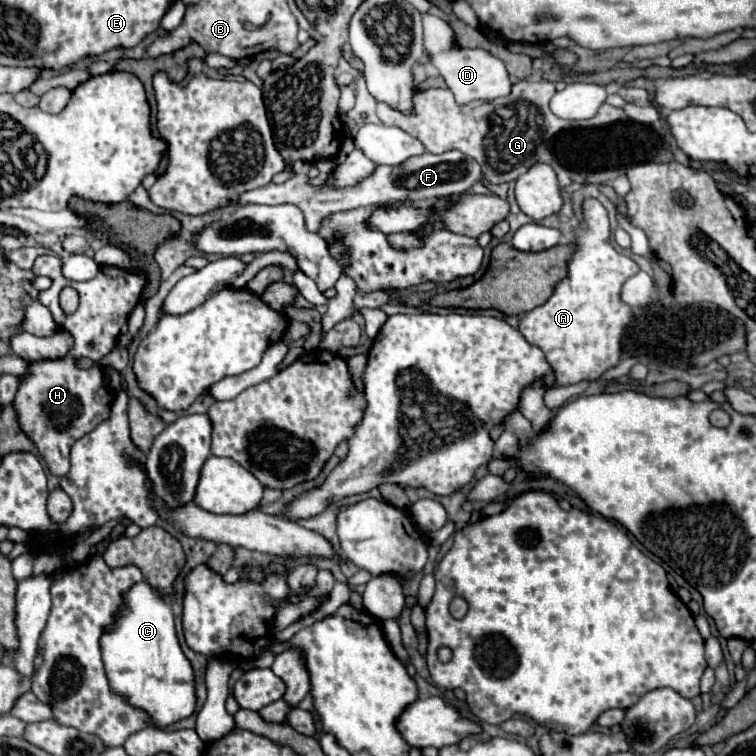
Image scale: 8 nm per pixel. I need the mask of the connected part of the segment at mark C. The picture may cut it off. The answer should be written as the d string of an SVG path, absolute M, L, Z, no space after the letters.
M147 581L135 583L123 593L123 605L115 613L115 623L111 625L111 629L103 631L103 635L101 635L101 655L103 655L103 665L105 665L105 673L107 673L111 691L115 695L123 697L135 709L145 711L151 717L153 727L165 729L171 723L177 723L177 721L193 715L195 703L197 703L193 667L179 647L173 611L169 607L169 603Z

